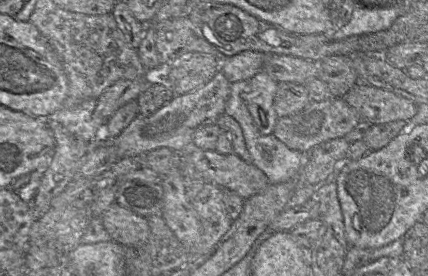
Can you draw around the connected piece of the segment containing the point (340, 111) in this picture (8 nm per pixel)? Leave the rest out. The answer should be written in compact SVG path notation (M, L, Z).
M341 97L316 102L311 101L301 111L277 118L272 134L288 148L308 153L315 146L326 141L343 138L360 123L355 109L350 107Z

